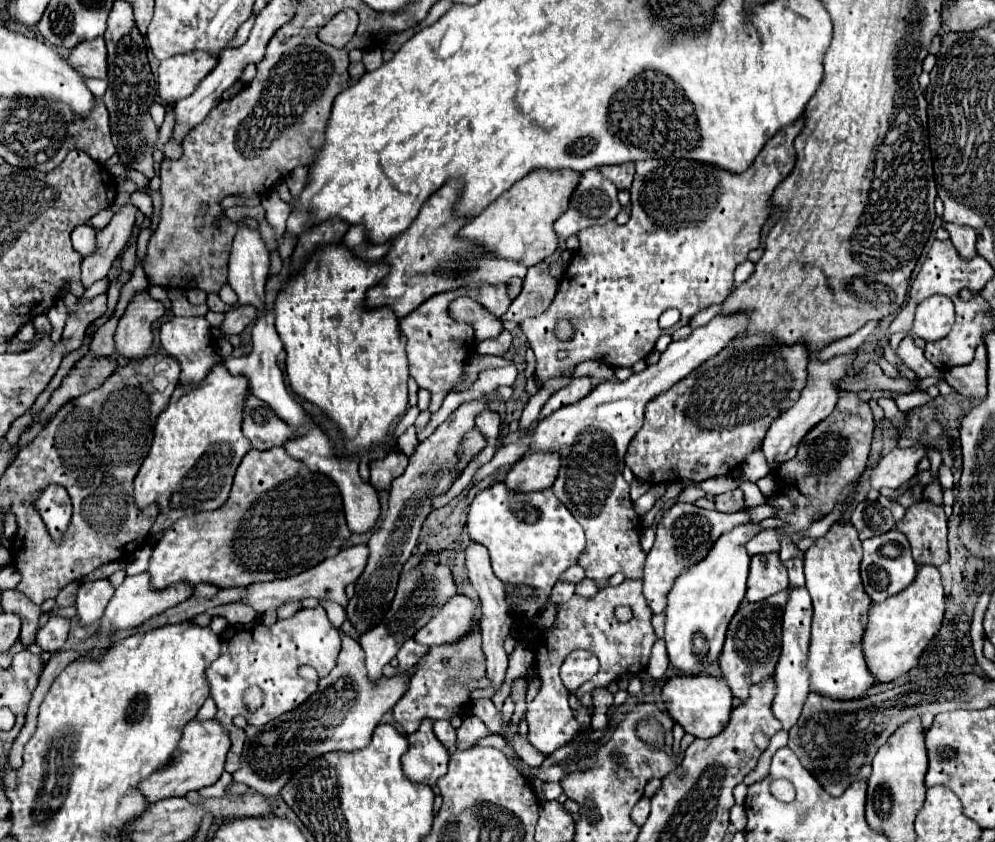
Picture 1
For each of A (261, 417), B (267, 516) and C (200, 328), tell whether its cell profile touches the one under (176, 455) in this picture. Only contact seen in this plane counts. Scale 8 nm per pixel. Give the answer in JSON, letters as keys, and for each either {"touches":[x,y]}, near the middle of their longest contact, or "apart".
{"A":{"touches":[241,423]},"B":{"touches":[233,479]},"C":{"touches":[202,378]}}

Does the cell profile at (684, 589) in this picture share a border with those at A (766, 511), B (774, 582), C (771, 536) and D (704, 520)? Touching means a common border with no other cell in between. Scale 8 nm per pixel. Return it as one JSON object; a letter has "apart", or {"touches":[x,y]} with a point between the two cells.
{"A":{"touches":[762,520]},"B":{"touches":[746,579]},"C":{"touches":[755,535]},"D":{"touches":[698,561]}}

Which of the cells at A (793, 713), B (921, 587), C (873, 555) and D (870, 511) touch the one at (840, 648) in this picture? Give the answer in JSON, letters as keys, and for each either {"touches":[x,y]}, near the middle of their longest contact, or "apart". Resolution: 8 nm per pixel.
{"A":{"touches":[810,636]},"B":{"touches":[862,648]},"C":{"touches":[860,574]},"D":{"touches":[856,531]}}

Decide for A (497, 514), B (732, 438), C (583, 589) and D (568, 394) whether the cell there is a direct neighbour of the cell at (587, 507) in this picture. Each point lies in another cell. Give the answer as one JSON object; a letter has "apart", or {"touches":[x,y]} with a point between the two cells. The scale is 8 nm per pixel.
{"A":{"touches":[578,523]},"B":{"touches":[671,387]},"C":{"touches":[592,580]},"D":{"touches":[568,404]}}

